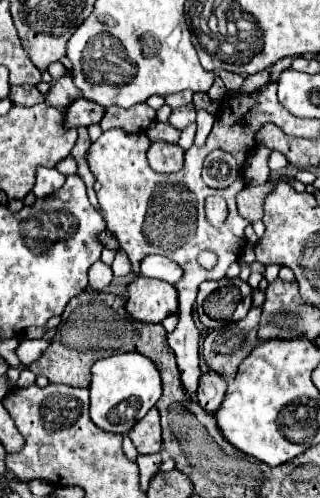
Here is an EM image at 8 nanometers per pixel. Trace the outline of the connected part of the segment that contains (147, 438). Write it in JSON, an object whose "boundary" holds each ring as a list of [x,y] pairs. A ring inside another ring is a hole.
{"boundary":[[[153,407],[131,431],[131,441],[139,453],[159,453],[161,451],[161,425],[159,411]]]}

